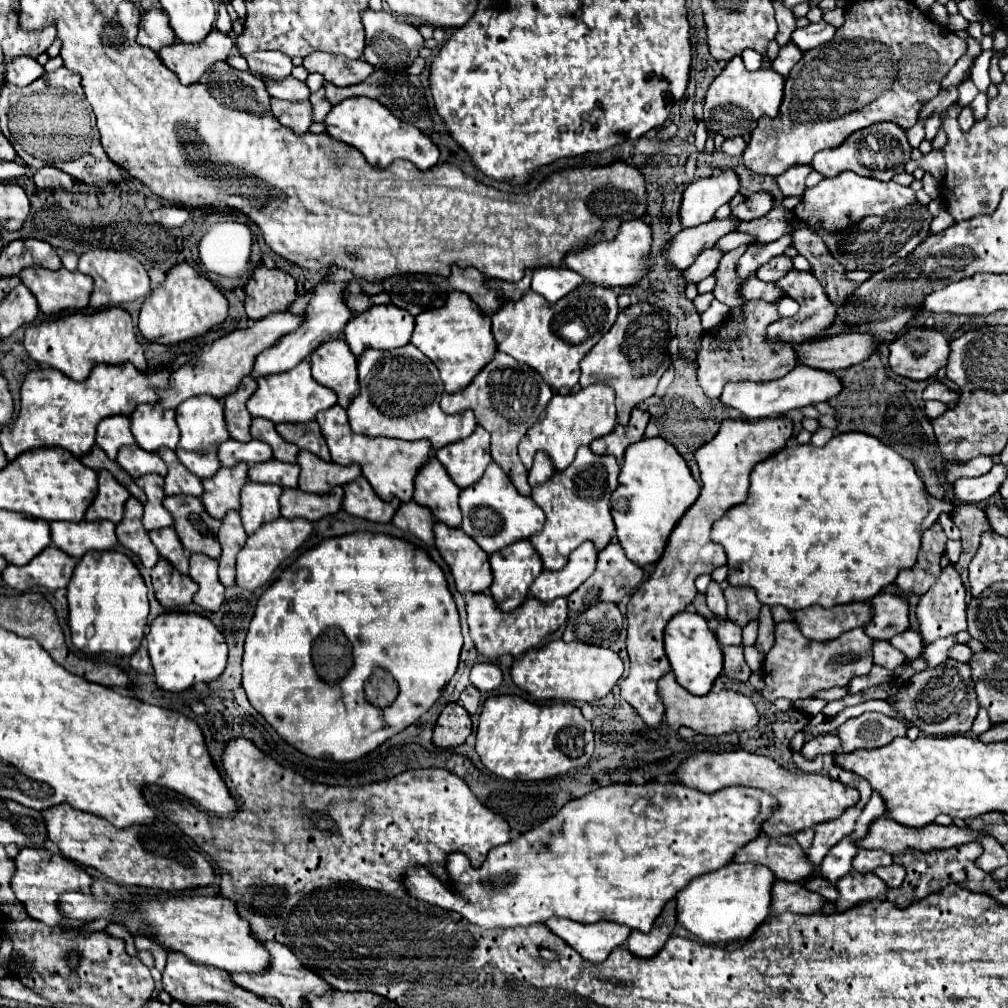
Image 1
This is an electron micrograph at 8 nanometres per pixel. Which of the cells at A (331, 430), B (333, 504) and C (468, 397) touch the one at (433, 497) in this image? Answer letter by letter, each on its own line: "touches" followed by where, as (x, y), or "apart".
A: touches (417, 473)
B: apart
C: apart

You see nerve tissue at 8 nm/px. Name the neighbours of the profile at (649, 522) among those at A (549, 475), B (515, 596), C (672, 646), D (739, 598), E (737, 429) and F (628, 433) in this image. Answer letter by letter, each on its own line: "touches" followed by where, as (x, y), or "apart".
A: touches (610, 498)
B: apart
C: apart
D: apart
E: touches (677, 523)
F: touches (630, 446)

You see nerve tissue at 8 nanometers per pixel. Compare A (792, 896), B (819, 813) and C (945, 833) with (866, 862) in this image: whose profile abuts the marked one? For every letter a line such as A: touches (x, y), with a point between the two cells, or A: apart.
A: apart
B: apart
C: touches (877, 849)

